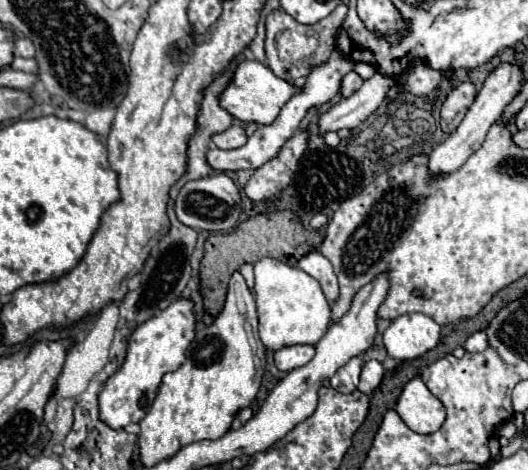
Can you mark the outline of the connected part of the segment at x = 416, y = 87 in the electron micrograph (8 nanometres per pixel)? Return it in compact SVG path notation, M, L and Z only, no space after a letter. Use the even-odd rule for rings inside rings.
M417 65L415 71L407 77L405 81L405 89L411 93L411 95L417 95L417 97L425 97L425 95L431 95L437 91L437 87L441 85L441 79L445 76L447 79L454 77L453 71L447 73L439 73L427 65Z

